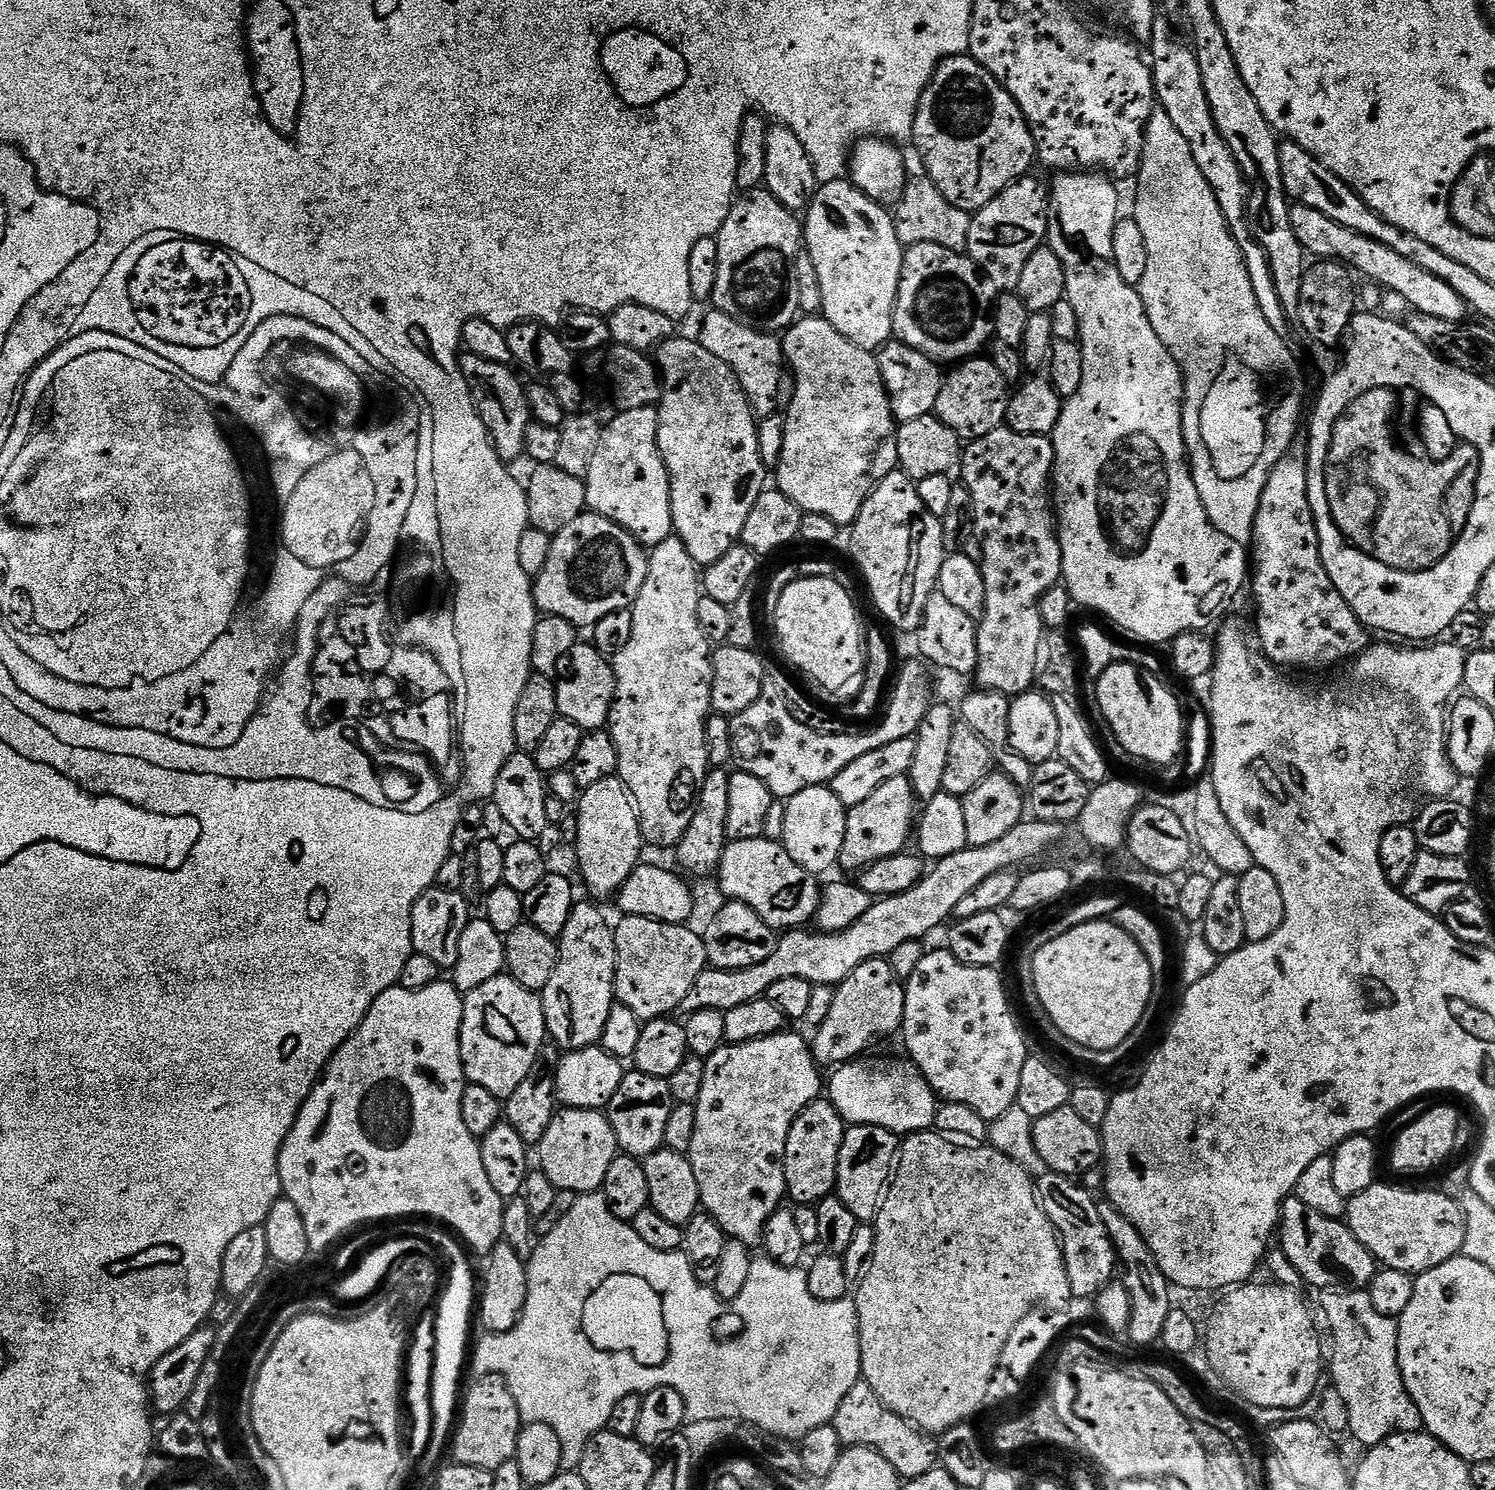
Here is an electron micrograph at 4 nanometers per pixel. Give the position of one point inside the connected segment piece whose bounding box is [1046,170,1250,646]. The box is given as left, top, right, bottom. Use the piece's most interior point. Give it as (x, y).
(1136, 543)

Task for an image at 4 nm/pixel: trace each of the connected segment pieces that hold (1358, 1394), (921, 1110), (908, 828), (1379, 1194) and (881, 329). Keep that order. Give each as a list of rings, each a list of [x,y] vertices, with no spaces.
[[[1324,1290],[1319,1296],[1318,1307],[1326,1310],[1334,1332],[1330,1375],[1350,1413],[1351,1439],[1370,1449],[1398,1432],[1421,1431],[1424,1428],[1422,1414],[1418,1414],[1418,1406],[1414,1406],[1406,1390],[1398,1362],[1397,1321],[1378,1314],[1366,1290]]]
[[[865,1055],[841,1064],[832,1081],[827,1081],[826,1096],[832,1101],[845,1125],[878,1126],[897,1134],[927,1132],[935,1125],[938,1097],[911,1059]]]
[[[907,776],[890,778],[890,782],[882,782],[882,786],[878,786],[878,790],[870,794],[870,798],[848,809],[846,838],[842,842],[839,867],[859,870],[882,858],[890,858],[894,854],[905,851],[909,847],[917,816],[918,797],[913,792],[912,782]]]
[[[1377,1182],[1371,1184],[1362,1194],[1348,1200],[1346,1223],[1348,1229],[1370,1250],[1377,1265],[1394,1270],[1402,1270],[1409,1274],[1429,1272],[1434,1266],[1442,1266],[1442,1262],[1453,1260],[1464,1250],[1464,1215],[1459,1203],[1447,1191],[1415,1192],[1412,1188],[1395,1188],[1392,1184]]]
[[[847,179],[820,184],[816,197],[806,209],[804,240],[806,250],[814,262],[818,274],[818,286],[822,286],[823,319],[838,330],[854,346],[865,350],[879,350],[893,339],[892,315],[896,309],[896,295],[902,274],[905,245],[896,233],[893,213],[883,204],[876,204],[870,197],[857,190]]]

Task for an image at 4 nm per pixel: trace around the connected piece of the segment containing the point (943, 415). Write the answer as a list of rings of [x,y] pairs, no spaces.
[[[969,358],[957,363],[953,367],[956,369],[943,377],[941,393],[938,394],[934,415],[961,438],[985,436],[1006,420],[1004,376],[990,361],[980,359]]]

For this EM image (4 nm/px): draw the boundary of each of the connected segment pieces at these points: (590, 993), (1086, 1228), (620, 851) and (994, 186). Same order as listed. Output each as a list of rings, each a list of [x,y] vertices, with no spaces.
[[[573,903],[572,913],[566,921],[566,928],[558,937],[558,962],[550,982],[546,982],[542,999],[544,1001],[544,1027],[551,1043],[564,1052],[573,1052],[599,1045],[602,1030],[606,1030],[606,1018],[616,994],[616,934],[613,925],[592,904]]]
[[[1047,1172],[1035,1181],[1035,1185],[1042,1210],[1060,1235],[1073,1297],[1077,1301],[1091,1301],[1104,1287],[1113,1283],[1118,1272],[1114,1242],[1110,1242],[1110,1234],[1106,1234],[1102,1214],[1098,1214],[1097,1197],[1092,1197],[1073,1177],[1057,1172]]]
[[[619,775],[607,776],[602,778],[600,782],[594,782],[589,788],[583,789],[580,799],[574,808],[576,818],[576,838],[574,847],[576,847],[576,860],[580,863],[580,872],[584,875],[584,884],[596,896],[612,896],[615,897],[619,888],[626,882],[626,878],[630,878],[630,874],[635,870],[640,861],[640,850],[642,847],[642,837],[640,835],[640,816],[636,813],[636,805],[624,783],[621,782]]]
[[[968,54],[946,58],[936,67],[932,81],[918,102],[910,140],[916,143],[924,159],[927,179],[938,186],[946,202],[970,214],[979,212],[1015,180],[1022,180],[1029,175],[1031,168],[1028,167],[1036,160],[1034,138],[1018,102],[1014,102],[1010,93]]]

